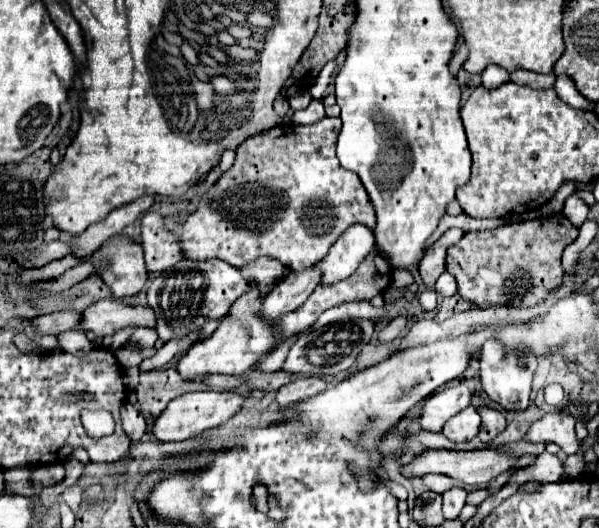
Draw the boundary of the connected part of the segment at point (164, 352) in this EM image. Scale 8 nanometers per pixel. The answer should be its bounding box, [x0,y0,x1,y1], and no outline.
[138,328,200,372]

